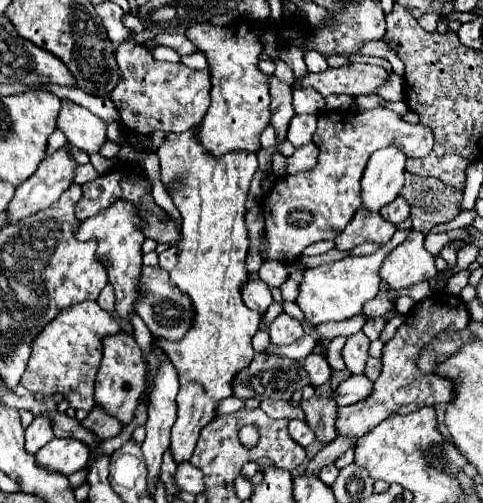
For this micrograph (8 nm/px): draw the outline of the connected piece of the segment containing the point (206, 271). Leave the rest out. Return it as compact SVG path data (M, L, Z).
M200 126L182 134L168 132L158 148L162 180L182 170L186 174L184 184L188 182L184 196L172 196L182 214L182 238L176 246L160 254L160 268L168 270L170 280L192 298L196 308L196 324L188 330L184 340L168 342L154 338L154 342L168 352L180 374L180 392L176 398L178 420L172 428L170 444L176 462L184 462L192 456L200 430L216 416L218 402L232 396L232 376L252 362L256 352L250 340L262 320L262 316L250 310L240 298L240 284L248 278L244 258L250 246L244 224L244 202L258 168L258 158L254 152L212 156L202 146L198 132Z

